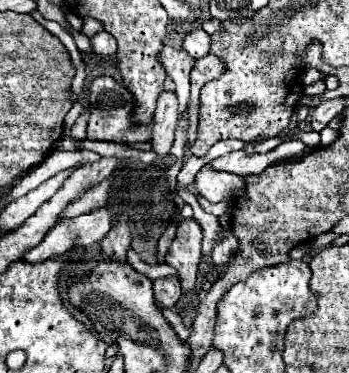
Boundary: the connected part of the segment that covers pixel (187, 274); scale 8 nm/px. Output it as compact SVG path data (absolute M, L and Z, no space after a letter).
M192 217L184 219L178 223L176 237L166 253L166 263L180 273L184 293L190 293L196 285L198 263L202 257L200 241L202 241L202 227L198 225L198 221Z

